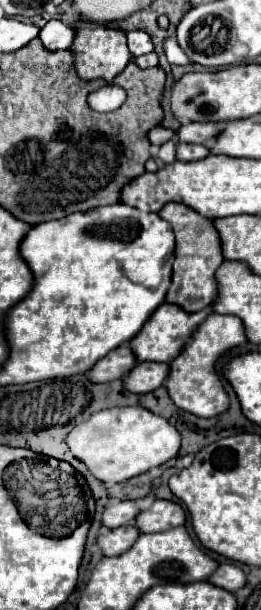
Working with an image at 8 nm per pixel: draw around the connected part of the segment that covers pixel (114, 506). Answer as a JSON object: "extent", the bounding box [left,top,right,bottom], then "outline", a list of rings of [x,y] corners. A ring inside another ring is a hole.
{"extent":[102,500,140,528],"outline":[[[122,500],[122,502],[112,502],[104,514],[102,514],[102,526],[106,528],[116,528],[124,524],[134,524],[134,516],[140,510],[132,500]]]}

